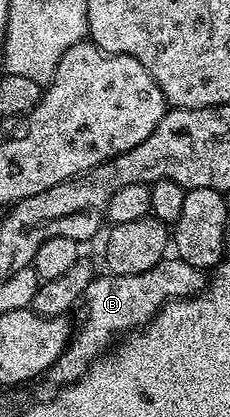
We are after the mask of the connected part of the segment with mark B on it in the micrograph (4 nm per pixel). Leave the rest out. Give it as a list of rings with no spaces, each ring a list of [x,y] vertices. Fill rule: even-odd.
[[[165,256],[149,272],[137,272],[136,274],[112,274],[104,273],[102,276],[96,276],[85,288],[81,299],[81,310],[83,306],[83,323],[78,323],[77,329],[72,333],[71,342],[61,352],[61,356],[51,365],[49,378],[58,384],[70,384],[76,382],[81,375],[87,372],[87,367],[97,358],[102,358],[108,350],[116,345],[117,340],[144,327],[154,318],[155,314],[167,302],[173,302],[176,298],[189,298],[192,294],[199,293],[205,286],[204,271],[193,268],[193,264],[185,264],[177,256]]]

